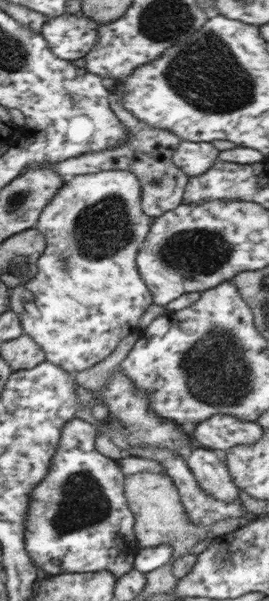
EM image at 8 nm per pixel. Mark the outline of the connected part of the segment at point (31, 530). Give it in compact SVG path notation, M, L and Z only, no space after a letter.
M75 417L65 423L47 474L32 490L24 520L25 552L35 566L49 575L109 571L117 580L135 569L133 561L140 546L134 532L134 514L124 493L126 474L120 469L118 461L105 457L95 449L98 434L98 428L83 419Z

